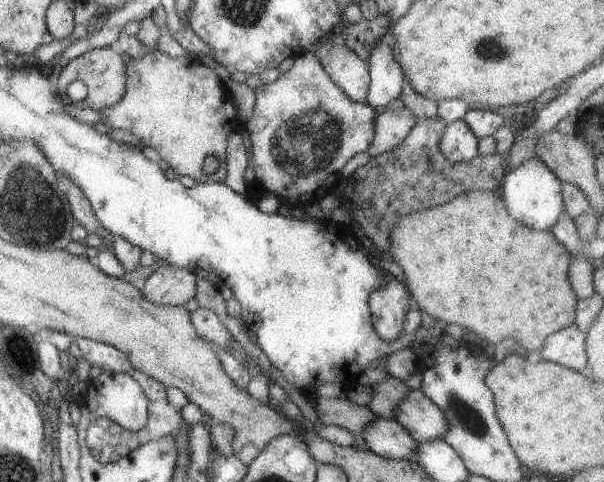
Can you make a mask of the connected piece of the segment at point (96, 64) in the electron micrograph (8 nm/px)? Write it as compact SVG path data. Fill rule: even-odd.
M97 47L87 50L83 54L76 56L73 60L67 61L65 66L59 71L56 78L56 91L65 98L65 88L73 80L79 80L85 86L87 93L77 104L77 108L91 108L93 110L103 110L105 107L117 104L123 96L125 87L125 65L121 61L120 54L115 54L111 47Z

